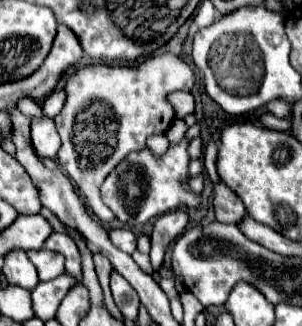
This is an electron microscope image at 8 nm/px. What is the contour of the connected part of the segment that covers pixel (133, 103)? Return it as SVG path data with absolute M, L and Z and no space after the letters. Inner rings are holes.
M152 54L139 67L83 67L67 77L67 101L61 113L55 117L55 125L61 137L61 149L57 155L59 165L73 179L85 205L91 213L109 223L115 219L113 211L105 207L99 195L99 187L105 177L117 167L131 151L145 149L145 141L151 135L165 133L175 113L171 105L165 105L169 91L191 91L195 75L191 67L177 55Z

